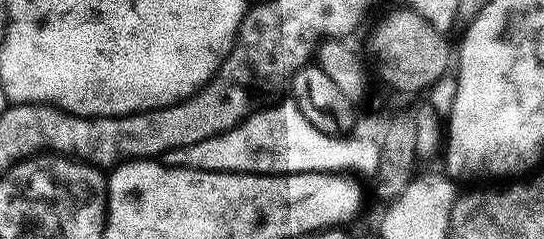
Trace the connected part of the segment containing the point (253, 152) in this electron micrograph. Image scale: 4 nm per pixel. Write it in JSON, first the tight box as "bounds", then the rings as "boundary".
{"bounds":[164,98,378,175],"boundary":[[[292,98],[277,104],[274,108],[254,111],[253,115],[241,121],[230,130],[211,136],[206,140],[195,142],[186,148],[176,148],[173,152],[165,153],[164,163],[175,168],[198,168],[204,172],[255,172],[258,174],[289,175],[301,172],[352,172],[374,175],[378,171],[376,149],[355,139],[355,136],[339,137],[325,135],[315,129],[307,121],[298,104]]]}

